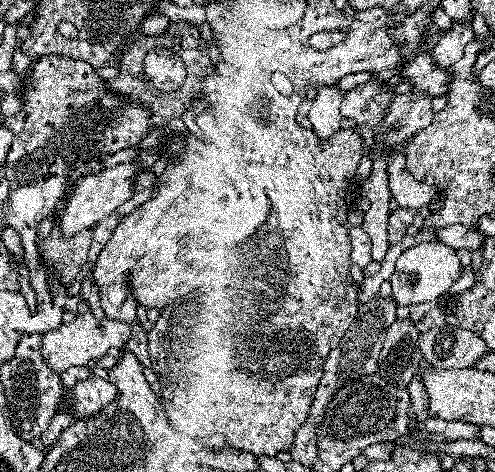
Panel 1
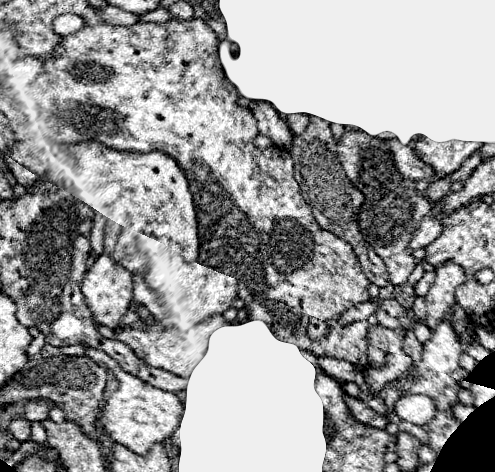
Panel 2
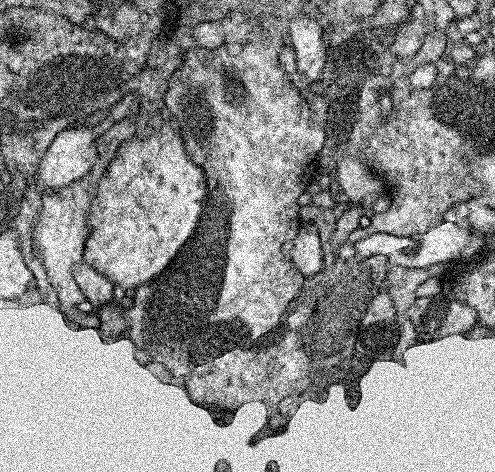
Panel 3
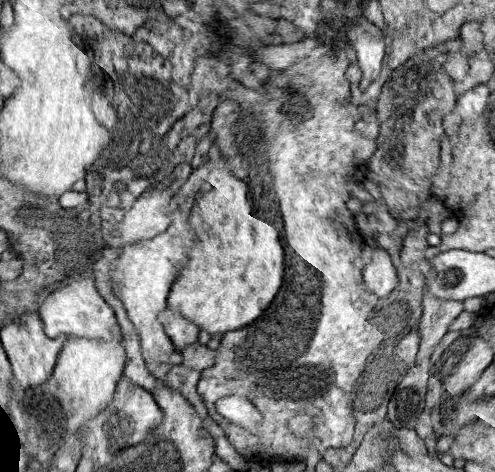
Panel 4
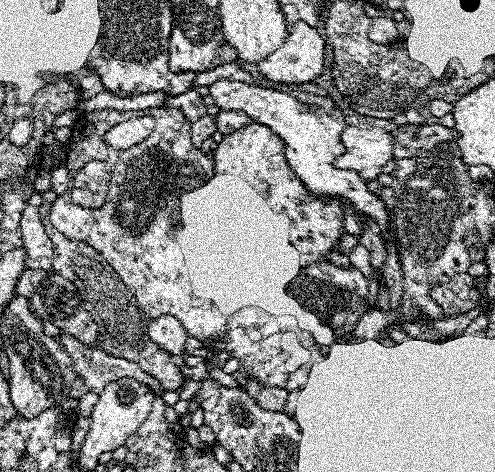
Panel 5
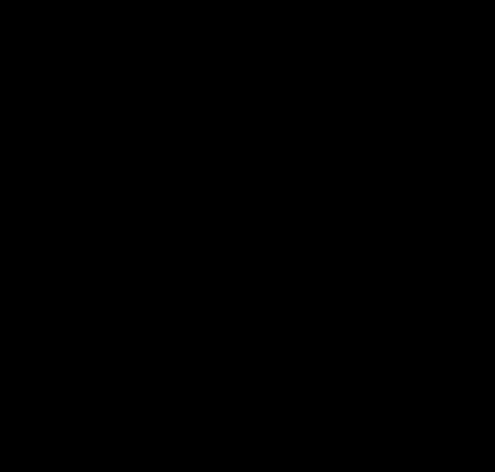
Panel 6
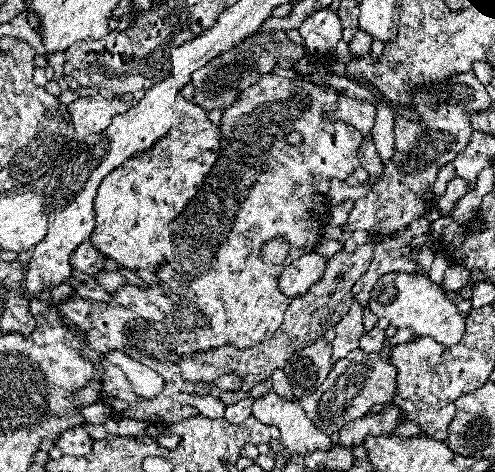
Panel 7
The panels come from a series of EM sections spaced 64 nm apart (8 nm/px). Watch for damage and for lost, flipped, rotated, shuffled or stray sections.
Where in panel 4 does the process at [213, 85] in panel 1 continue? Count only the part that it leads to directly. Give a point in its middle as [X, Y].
[284, 57]

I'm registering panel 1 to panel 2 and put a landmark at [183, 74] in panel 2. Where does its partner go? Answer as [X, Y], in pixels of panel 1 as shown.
[318, 166]

